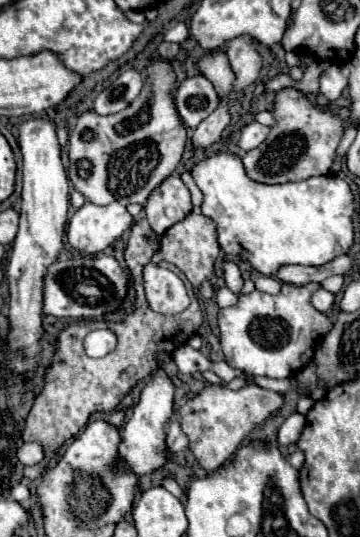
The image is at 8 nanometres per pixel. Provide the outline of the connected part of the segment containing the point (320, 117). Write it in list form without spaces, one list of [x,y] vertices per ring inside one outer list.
[[[284,88],[276,94],[272,116],[276,124],[270,126],[272,132],[268,138],[242,158],[250,178],[264,184],[284,184],[332,172],[336,148],[344,136],[344,120],[338,114],[328,108],[320,108],[294,88]]]

